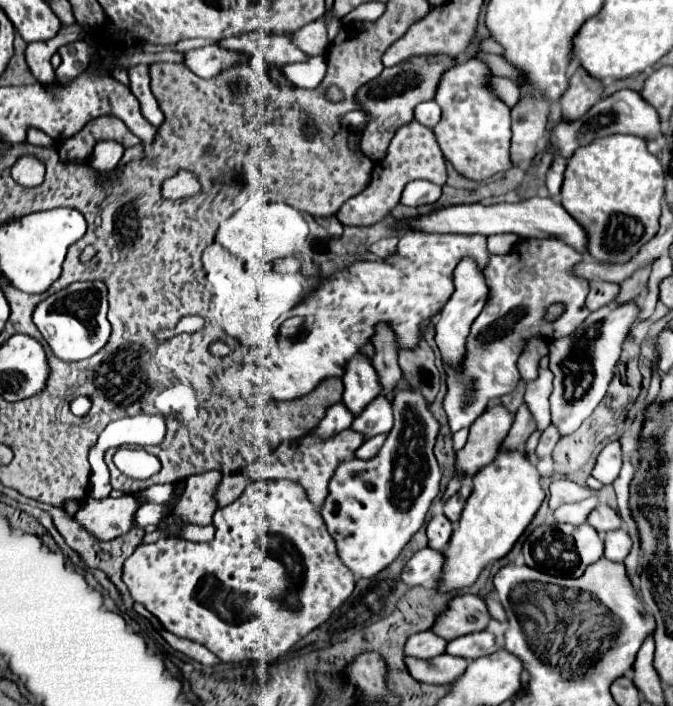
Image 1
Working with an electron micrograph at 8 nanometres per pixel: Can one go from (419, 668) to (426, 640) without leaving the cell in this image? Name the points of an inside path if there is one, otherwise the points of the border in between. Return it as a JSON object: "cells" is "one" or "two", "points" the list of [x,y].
{"cells":"two","points":[[404,654],[413,657],[418,657],[419,659],[432,659],[433,657],[437,657],[437,655],[446,654]]}

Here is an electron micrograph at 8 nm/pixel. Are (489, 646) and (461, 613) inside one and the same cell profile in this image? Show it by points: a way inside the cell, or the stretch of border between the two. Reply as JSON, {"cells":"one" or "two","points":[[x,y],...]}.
{"cells":"two","points":[[448,642],[452,641],[453,639],[462,637],[463,635],[469,633],[476,633],[487,629]]}

